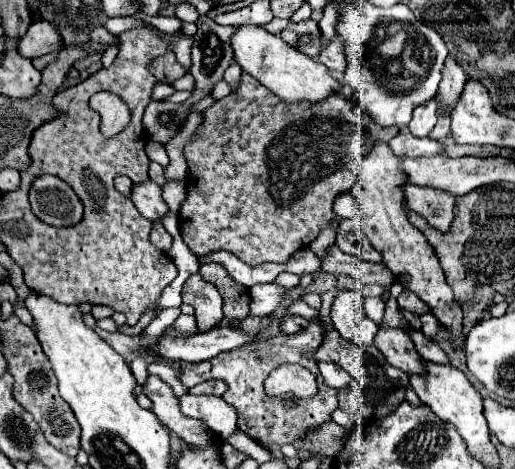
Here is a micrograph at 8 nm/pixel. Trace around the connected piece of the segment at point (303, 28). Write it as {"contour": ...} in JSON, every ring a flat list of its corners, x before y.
{"contour":[[305,19,303,23,289,23,283,29,281,39,309,57,317,57,325,45,321,37,321,29,315,19]]}

